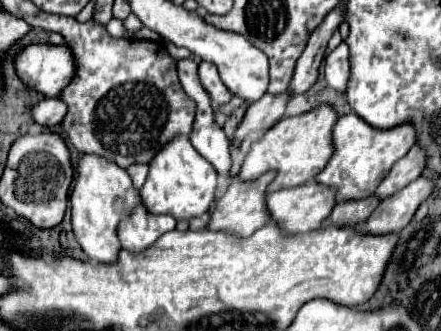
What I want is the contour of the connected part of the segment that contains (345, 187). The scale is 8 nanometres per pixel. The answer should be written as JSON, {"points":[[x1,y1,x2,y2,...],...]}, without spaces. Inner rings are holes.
{"points":[[346,114,338,118,332,128,334,152,326,168,320,174,316,174,314,180,318,184,334,188,336,202,368,198,390,172,394,162,400,156,408,154,408,150,414,146,414,138,416,136,412,134,412,126,396,126,396,130,372,130,372,126,368,126,362,118,356,118,356,114]]}

